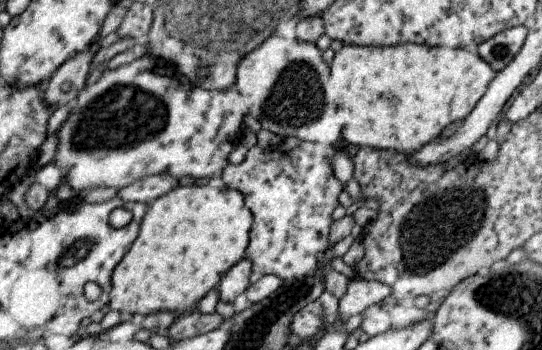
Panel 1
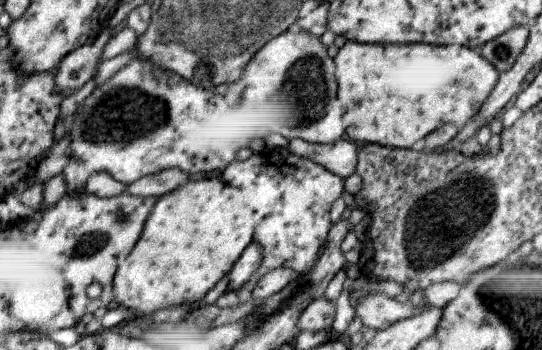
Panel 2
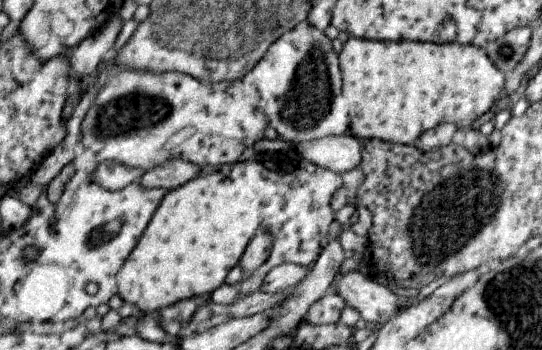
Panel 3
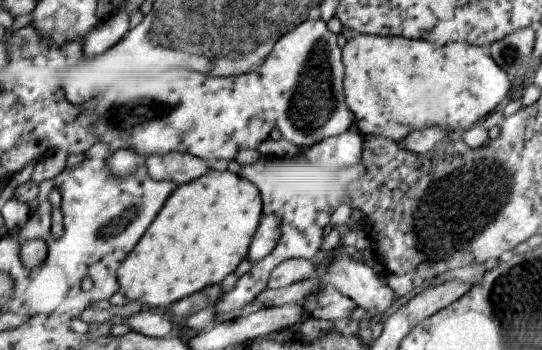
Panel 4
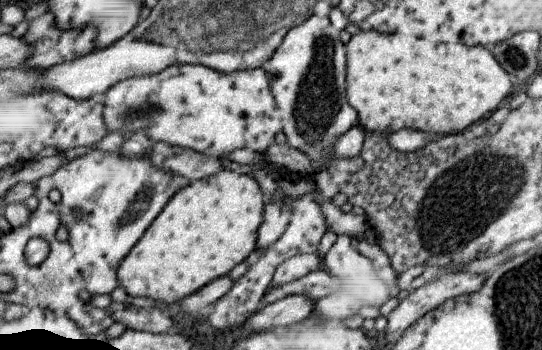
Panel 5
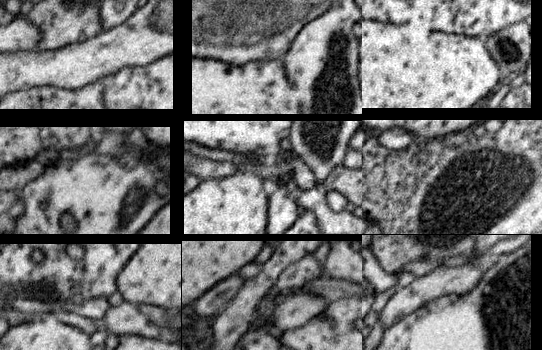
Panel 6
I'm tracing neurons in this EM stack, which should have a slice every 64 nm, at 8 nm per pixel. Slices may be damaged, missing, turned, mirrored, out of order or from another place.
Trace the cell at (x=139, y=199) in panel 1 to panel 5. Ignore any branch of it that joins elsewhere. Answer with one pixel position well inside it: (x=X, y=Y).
(x=182, y=162)

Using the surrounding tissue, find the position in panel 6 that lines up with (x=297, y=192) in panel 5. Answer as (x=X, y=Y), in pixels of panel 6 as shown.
(x=299, y=196)

